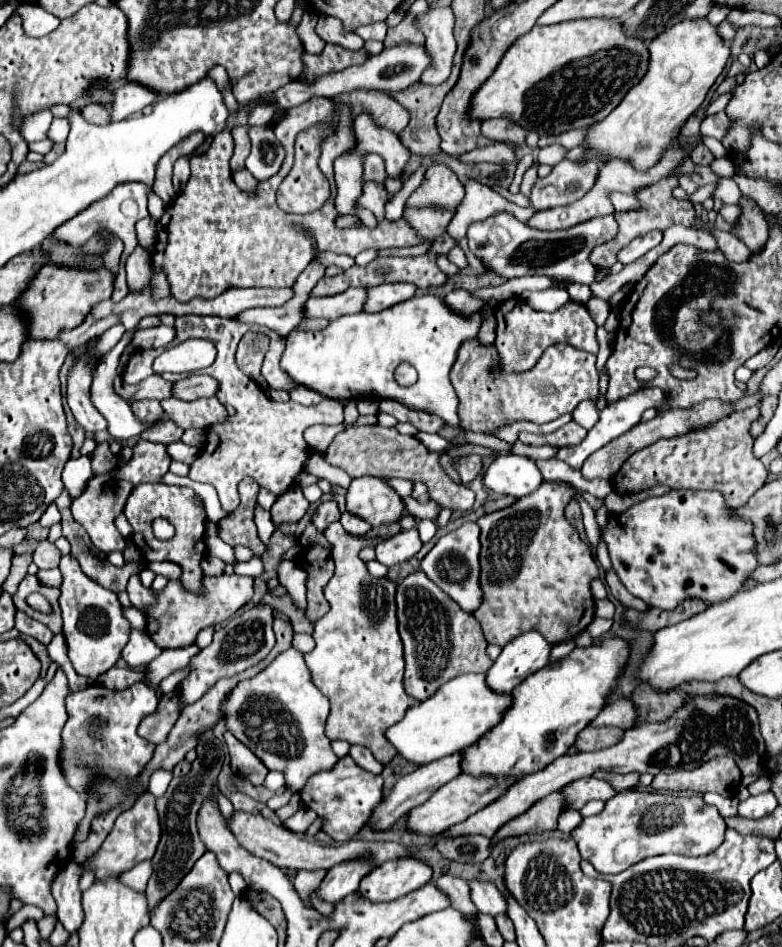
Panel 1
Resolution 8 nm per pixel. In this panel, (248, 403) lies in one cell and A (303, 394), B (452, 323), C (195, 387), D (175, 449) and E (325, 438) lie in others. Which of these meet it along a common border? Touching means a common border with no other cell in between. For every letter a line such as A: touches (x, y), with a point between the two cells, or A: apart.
A: touches (305, 404)
B: touches (280, 365)
C: touches (213, 381)
D: touches (196, 457)
E: touches (317, 424)

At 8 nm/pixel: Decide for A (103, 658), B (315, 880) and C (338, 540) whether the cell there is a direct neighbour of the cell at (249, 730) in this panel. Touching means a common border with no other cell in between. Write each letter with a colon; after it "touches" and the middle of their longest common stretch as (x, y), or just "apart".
A: apart
B: apart
C: touches (322, 692)

